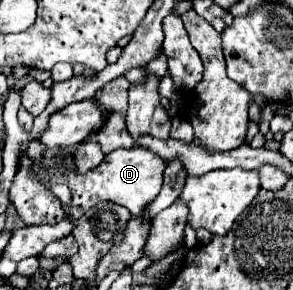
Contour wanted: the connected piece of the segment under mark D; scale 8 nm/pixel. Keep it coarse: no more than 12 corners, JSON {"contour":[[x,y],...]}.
{"contour":[[71,148],[31,164],[39,182],[63,176],[71,218],[99,202],[133,216],[153,202],[165,160],[145,148],[111,152],[77,174]]}

